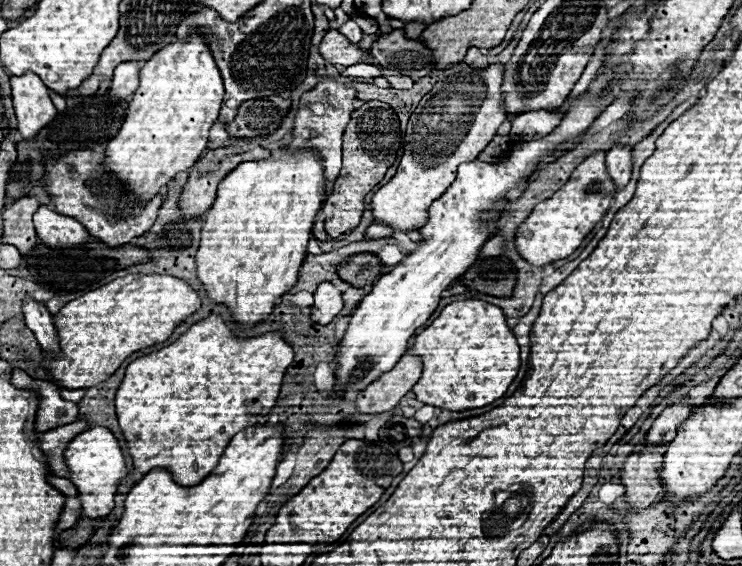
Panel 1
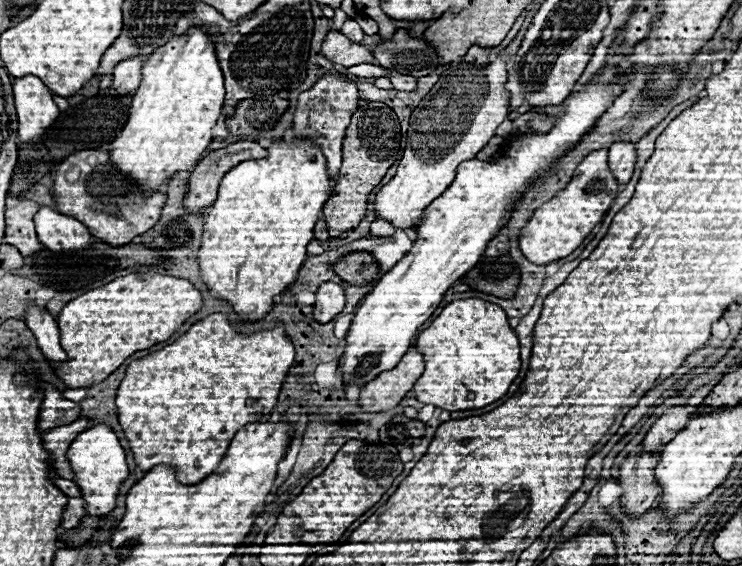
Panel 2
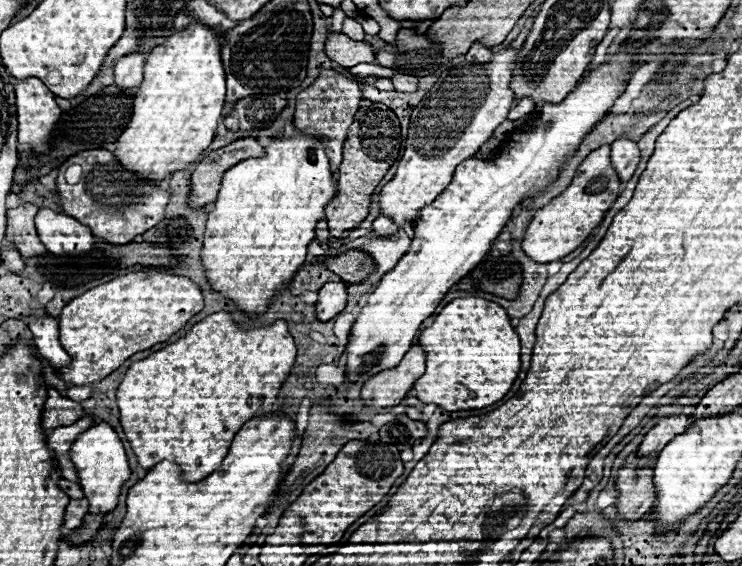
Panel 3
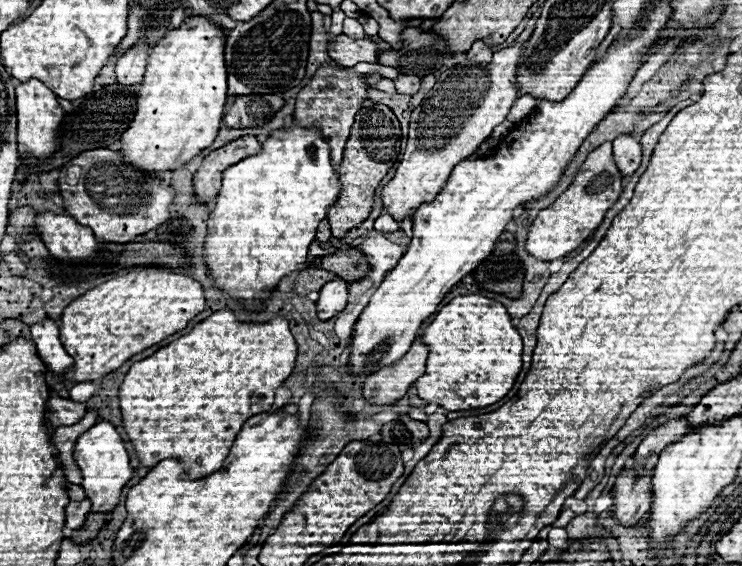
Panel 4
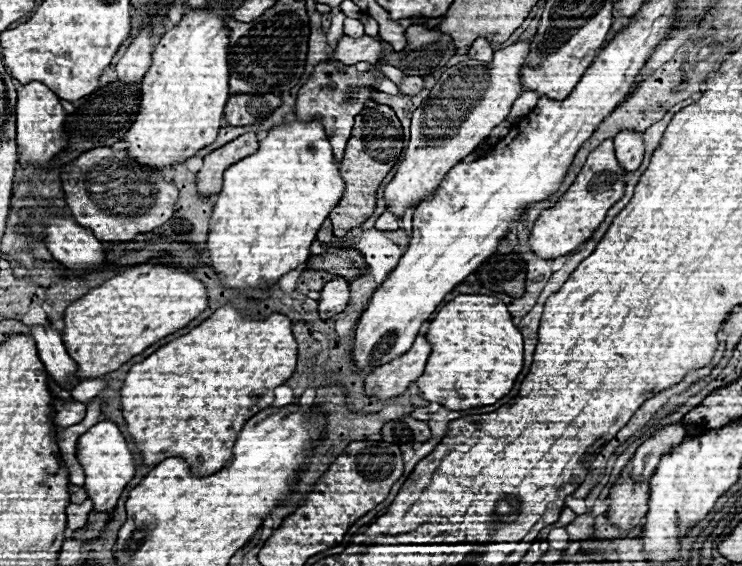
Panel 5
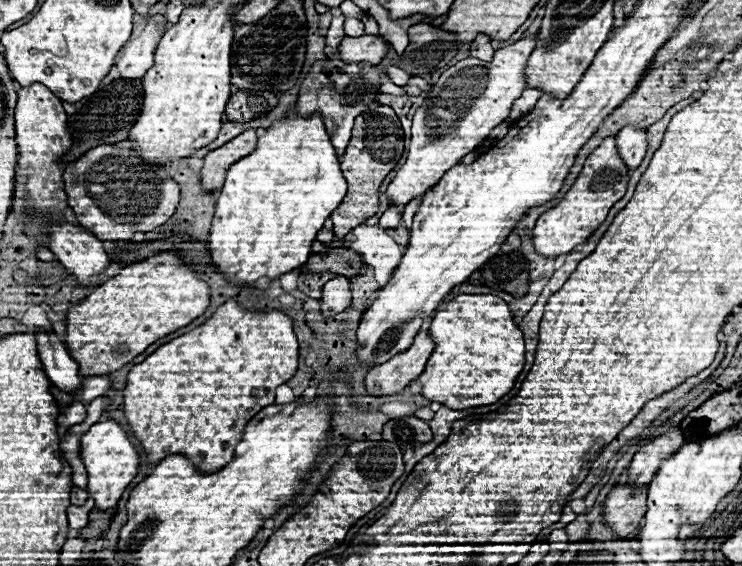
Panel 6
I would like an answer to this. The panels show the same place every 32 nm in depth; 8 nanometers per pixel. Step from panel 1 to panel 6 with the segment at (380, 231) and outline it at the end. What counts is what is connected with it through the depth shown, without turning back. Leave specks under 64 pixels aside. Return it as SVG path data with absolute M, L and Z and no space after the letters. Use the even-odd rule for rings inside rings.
M392 206L392 208L388 208L384 214L382 214L382 218L380 218L380 226L382 228L394 228L394 226L398 226L400 224L400 220L402 220L402 212L396 208L396 206Z

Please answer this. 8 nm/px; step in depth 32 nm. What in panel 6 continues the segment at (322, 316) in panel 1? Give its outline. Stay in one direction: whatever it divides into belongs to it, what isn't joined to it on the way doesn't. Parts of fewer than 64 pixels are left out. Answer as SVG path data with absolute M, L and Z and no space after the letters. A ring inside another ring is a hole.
M336 276L328 280L322 288L322 312L324 316L336 316L344 312L350 302L352 302L352 292L350 292L350 280L346 276Z

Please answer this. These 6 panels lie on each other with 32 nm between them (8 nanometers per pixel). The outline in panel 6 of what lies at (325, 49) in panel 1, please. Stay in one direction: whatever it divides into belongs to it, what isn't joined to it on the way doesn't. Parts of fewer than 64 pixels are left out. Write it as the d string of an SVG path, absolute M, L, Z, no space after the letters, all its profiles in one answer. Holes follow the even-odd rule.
M364 34L360 38L344 38L340 44L340 58L344 62L366 62L366 64L380 64L388 54L388 40L380 34L370 36Z

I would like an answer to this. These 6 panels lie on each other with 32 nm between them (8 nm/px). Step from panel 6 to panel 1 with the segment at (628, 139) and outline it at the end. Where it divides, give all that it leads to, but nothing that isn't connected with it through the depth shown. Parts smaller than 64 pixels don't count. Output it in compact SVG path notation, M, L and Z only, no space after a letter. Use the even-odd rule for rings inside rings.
M612 146L608 150L608 172L612 172L612 180L616 180L616 186L622 188L628 184L632 174L632 146Z

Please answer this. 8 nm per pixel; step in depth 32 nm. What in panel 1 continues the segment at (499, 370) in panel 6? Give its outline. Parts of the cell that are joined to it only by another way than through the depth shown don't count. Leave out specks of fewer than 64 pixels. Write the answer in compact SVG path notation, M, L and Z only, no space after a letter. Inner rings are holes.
M474 298L458 300L444 306L440 316L414 338L414 344L408 352L416 352L418 356L422 356L422 364L424 364L424 372L416 382L416 386L412 388L416 400L436 408L446 408L450 412L484 408L494 400L502 398L520 368L520 348L514 332L506 324L504 312L494 304Z

